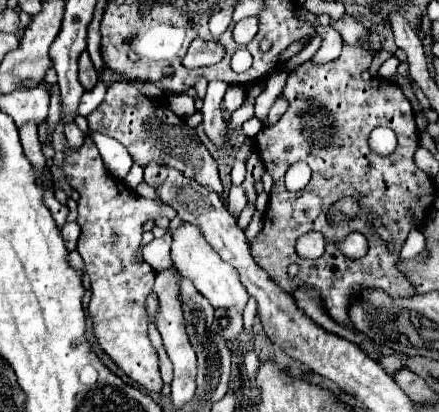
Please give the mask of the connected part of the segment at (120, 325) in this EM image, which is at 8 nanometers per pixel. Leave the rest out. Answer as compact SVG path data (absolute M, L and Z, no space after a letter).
M88 136L80 148L68 148L64 152L62 172L66 176L66 182L80 194L78 224L82 226L82 234L78 240L78 252L84 258L86 272L92 280L92 300L88 304L88 314L92 318L94 336L96 336L100 348L114 360L114 364L120 370L124 370L124 374L128 378L132 378L136 384L140 384L142 388L146 388L150 392L160 392L164 382L160 378L158 354L148 340L150 316L146 312L146 298L154 286L154 270L150 264L138 260L138 250L140 250L140 240L142 240L142 232L144 232L142 224L146 220L156 220L158 216L174 218L176 212L170 206L160 204L156 200L146 200L144 197L134 196L134 192L120 178L114 180L114 176L106 170L94 140Z

